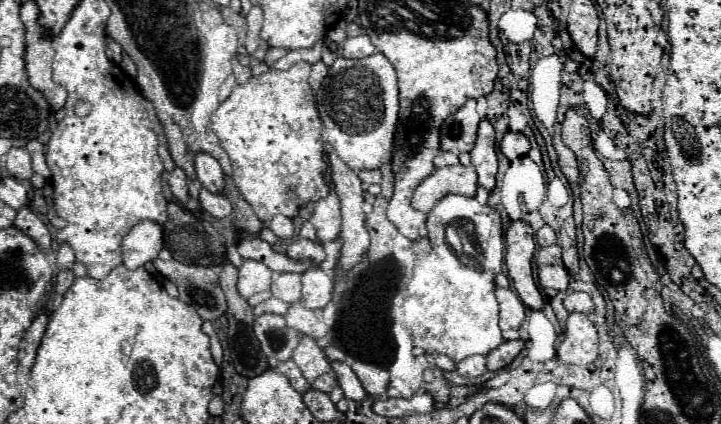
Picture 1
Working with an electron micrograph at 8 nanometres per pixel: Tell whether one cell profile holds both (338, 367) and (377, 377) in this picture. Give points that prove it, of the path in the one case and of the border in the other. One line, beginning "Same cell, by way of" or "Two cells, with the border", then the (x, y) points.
Two cells, with the border (350, 362), (354, 374), (356, 374), (358, 380), (360, 380), (360, 384), (362, 384), (364, 390), (366, 390), (369, 396)

